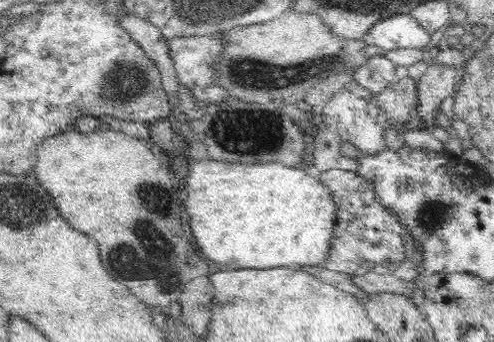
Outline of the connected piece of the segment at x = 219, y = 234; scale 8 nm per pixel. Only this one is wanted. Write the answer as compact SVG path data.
M201 159L192 161L187 175L187 201L185 201L185 211L189 215L189 227L195 233L195 243L199 247L199 251L213 261L213 263L229 263L241 269L271 269L271 267L287 267L287 265L311 266L313 269L320 267L321 263L328 258L330 250L330 241L334 232L334 227L337 225L337 206L335 205L331 190L325 187L320 181L317 174L303 171L299 168L292 168L283 165L282 163L223 163L222 161L213 161L209 159Z

